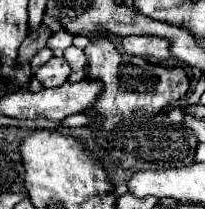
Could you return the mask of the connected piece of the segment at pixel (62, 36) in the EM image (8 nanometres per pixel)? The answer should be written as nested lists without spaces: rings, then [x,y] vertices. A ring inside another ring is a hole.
[[[58,31],[58,33],[54,33],[52,37],[50,37],[50,41],[46,43],[46,47],[48,49],[66,49],[66,47],[70,47],[72,45],[72,35],[70,33],[66,33],[66,31]]]

